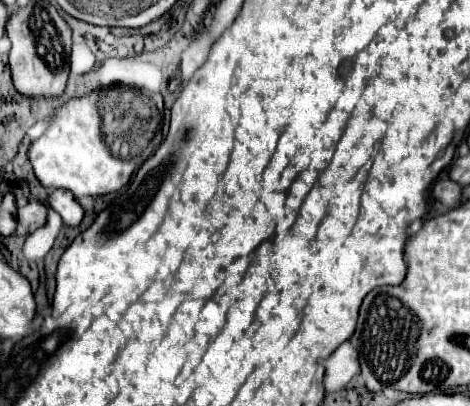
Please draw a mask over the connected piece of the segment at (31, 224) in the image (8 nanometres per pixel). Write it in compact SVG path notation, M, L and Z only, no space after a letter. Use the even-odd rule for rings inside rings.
M29 201L17 211L17 223L21 223L29 233L33 233L45 221L47 221L47 207L41 201Z

